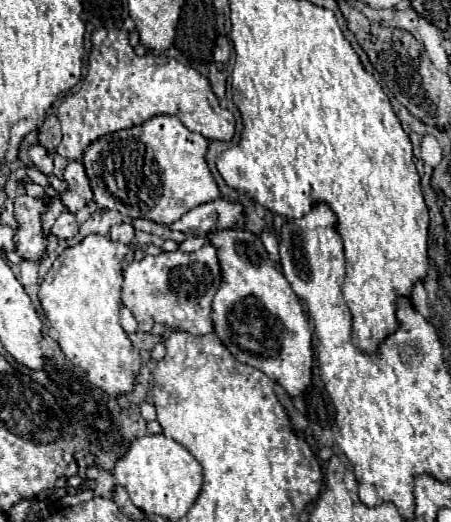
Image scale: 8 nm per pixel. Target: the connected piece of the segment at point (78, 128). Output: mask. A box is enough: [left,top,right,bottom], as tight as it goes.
[55,29,235,159]

